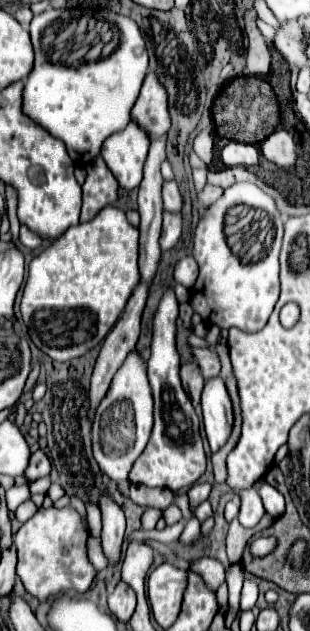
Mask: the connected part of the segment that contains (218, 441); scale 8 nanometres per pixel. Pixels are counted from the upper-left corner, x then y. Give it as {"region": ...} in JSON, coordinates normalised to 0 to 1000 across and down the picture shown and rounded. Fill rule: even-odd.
{"region":[[[677,599],[652,618],[652,662],[677,713],[697,716],[729,704],[748,681],[748,640],[710,599]]]}

